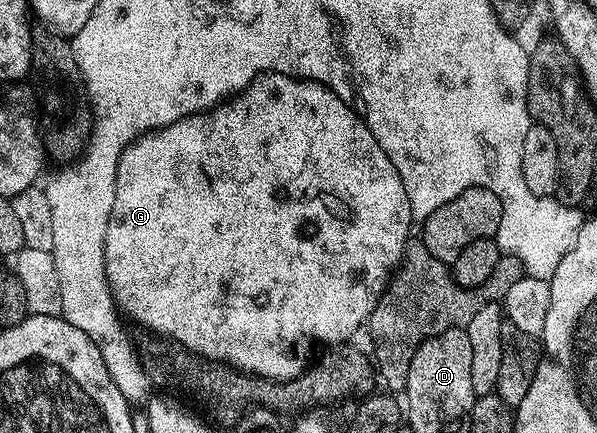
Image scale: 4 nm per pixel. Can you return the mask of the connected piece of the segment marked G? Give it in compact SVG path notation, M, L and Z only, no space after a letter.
M269 71L258 75L246 89L218 107L173 121L173 125L162 127L160 131L148 132L121 153L113 213L109 217L109 229L105 229L107 284L122 314L132 315L141 326L151 330L148 332L169 333L170 338L187 346L194 355L228 363L252 375L292 379L307 370L307 354L314 339L331 343L327 345L342 344L339 343L342 339L349 338L362 323L364 326L370 320L412 238L411 226L413 220L405 185L393 161L389 161L385 149L381 149L377 137L354 107L319 83Z

